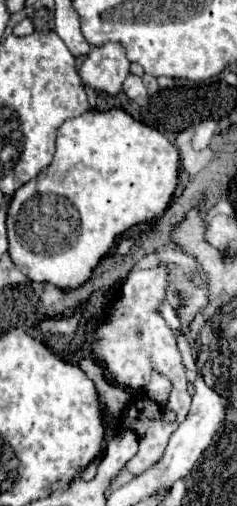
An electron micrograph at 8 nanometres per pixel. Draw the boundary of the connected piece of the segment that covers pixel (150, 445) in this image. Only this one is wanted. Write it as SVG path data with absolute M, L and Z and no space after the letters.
M147 396L135 400L127 408L123 426L139 436L139 452L127 462L127 470L133 474L143 474L155 460L159 460L159 456L163 456L163 448L167 446L171 432L177 428L177 424L165 422L163 406Z

